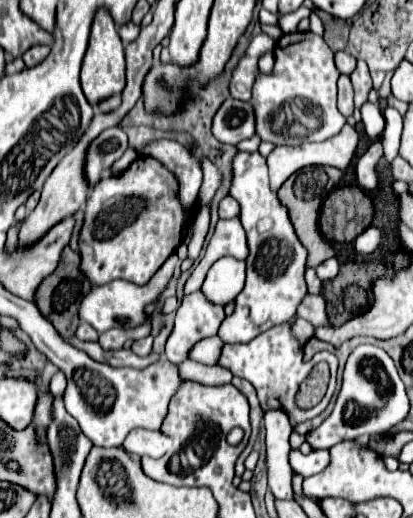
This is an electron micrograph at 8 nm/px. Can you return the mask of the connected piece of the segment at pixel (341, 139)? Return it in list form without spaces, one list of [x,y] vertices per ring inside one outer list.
[[[345,124],[341,128],[341,132],[333,138],[327,138],[323,142],[305,142],[305,144],[299,144],[299,146],[277,146],[269,156],[267,156],[267,166],[269,166],[269,178],[271,178],[271,184],[273,188],[281,188],[281,184],[297,170],[305,168],[305,166],[335,166],[339,170],[345,170],[353,156],[355,156],[355,150],[357,150],[357,144],[359,144],[359,134],[357,130],[351,126],[351,124]]]

